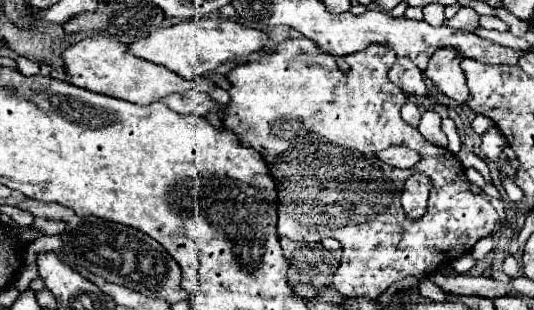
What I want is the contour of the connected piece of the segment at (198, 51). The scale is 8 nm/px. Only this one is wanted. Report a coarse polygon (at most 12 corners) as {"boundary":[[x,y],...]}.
{"boundary":[[221,18],[161,28],[129,52],[195,80],[265,50],[269,34]]}

